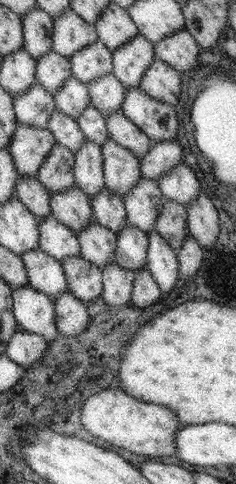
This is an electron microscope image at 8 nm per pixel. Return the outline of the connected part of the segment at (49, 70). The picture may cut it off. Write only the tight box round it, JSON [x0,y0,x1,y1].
[36,49,73,95]

